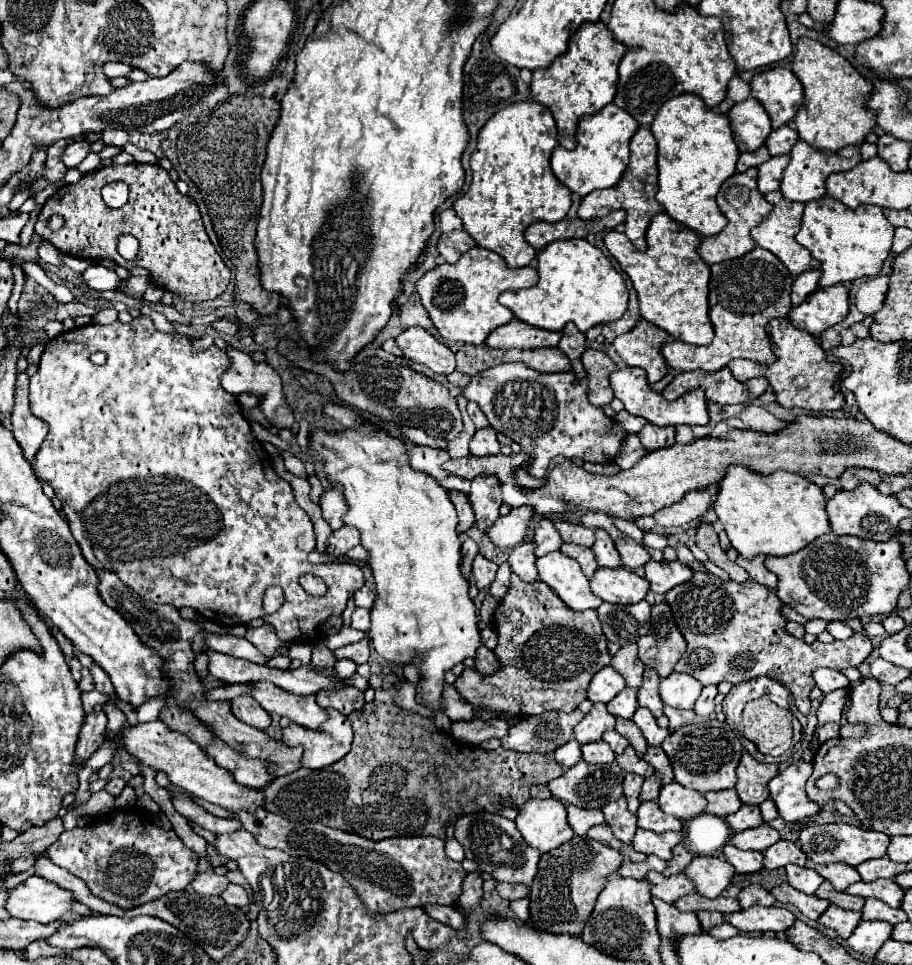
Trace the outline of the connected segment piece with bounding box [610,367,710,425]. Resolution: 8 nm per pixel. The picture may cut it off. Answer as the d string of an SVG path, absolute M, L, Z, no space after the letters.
M626 367L618 369L614 375L610 375L610 385L614 389L614 395L624 403L626 411L632 415L640 415L646 421L654 425L706 425L710 421L708 417L708 405L702 389L688 391L676 401L666 401L662 393L654 391L650 383L646 381L646 371L642 367Z

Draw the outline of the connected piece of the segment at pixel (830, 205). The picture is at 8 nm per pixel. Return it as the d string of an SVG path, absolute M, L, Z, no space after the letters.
M830 195L806 203L802 227L796 233L796 241L802 247L810 249L812 257L820 261L822 267L820 287L850 283L860 277L878 275L884 259L890 253L892 237L894 237L894 225L886 221L882 207L860 205L858 209L848 209Z

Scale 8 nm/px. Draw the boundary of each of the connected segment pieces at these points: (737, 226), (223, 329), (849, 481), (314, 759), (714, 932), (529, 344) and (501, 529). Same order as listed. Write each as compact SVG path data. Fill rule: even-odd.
M748 169L744 173L734 173L732 177L728 177L722 187L720 187L720 193L716 197L718 201L718 207L722 209L722 213L728 217L728 225L726 229L722 229L718 235L712 235L712 237L704 237L700 247L698 247L698 255L708 263L708 265L714 265L714 263L720 263L720 261L726 261L726 259L736 259L736 257L742 257L744 253L752 251L756 247L754 239L750 237L750 231L772 211L772 203L768 203L764 199L764 195L758 191L756 187L756 177L758 177L758 171L756 169Z
M219 319L215 321L214 323L212 323L212 327L214 327L214 329L219 331L220 333L231 336L237 334L239 331L238 325L231 323L226 319Z
M846 469L846 473L842 473L842 477L838 477L838 479L840 479L842 489L854 489L862 481L868 481L868 483L872 483L876 487L882 481L880 473L870 471L870 469Z
M332 709L330 719L322 725L320 731L310 731L306 727L290 723L286 729L282 729L280 741L288 747L304 747L300 761L302 767L322 769L340 761L350 751L352 727L348 717Z
M730 923L716 925L716 927L714 927L714 929L710 929L708 933L710 933L714 939L730 939L730 937L740 935L740 931L738 931L738 929L734 929L734 925L730 925Z
M512 319L510 323L494 329L486 343L496 349L536 349L536 347L554 347L558 345L562 333L538 329L534 325L526 325L524 321Z
M518 507L512 509L506 517L498 517L498 521L488 529L488 535L498 547L514 547L524 541L530 525L536 519L538 517L530 507Z

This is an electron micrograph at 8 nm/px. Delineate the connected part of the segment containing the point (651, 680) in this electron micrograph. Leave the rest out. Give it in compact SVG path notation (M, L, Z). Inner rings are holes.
M648 667L644 671L644 683L638 689L638 705L650 709L654 717L662 715L662 699L660 699L660 693L658 693L658 685L660 685L658 673L654 673L654 669Z

